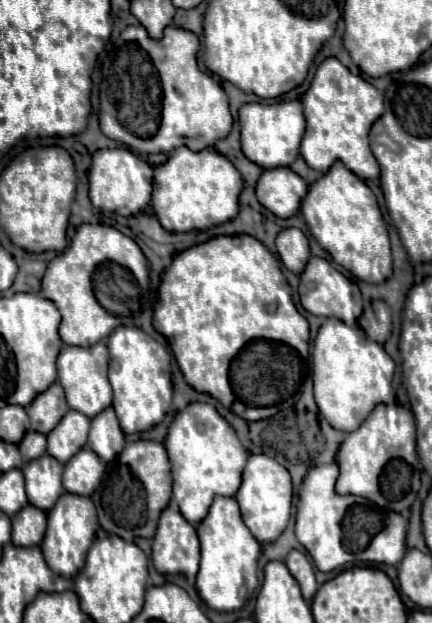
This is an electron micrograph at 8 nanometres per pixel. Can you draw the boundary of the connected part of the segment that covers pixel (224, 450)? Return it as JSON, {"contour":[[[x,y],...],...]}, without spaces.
{"contour":[[[195,402],[181,410],[169,426],[165,448],[173,464],[173,500],[187,522],[197,526],[207,516],[215,496],[235,496],[239,490],[241,470],[245,468],[249,452],[227,420],[219,416],[215,406]]]}

